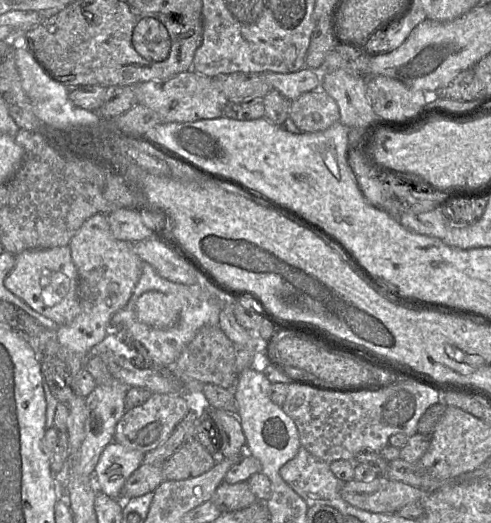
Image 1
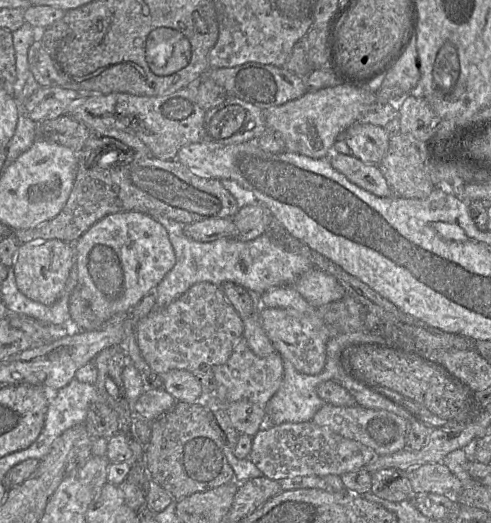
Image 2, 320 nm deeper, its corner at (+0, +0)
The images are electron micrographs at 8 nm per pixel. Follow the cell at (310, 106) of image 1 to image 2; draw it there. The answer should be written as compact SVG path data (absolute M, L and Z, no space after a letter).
M355 122L340 138L347 144L351 155L364 163L378 165L388 150L391 132L391 128Z

